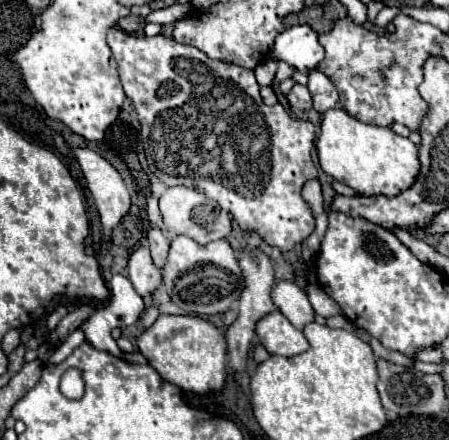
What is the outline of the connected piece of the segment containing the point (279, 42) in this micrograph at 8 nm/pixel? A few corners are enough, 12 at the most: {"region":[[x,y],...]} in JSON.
{"region":[[310,26],[276,36],[272,58],[298,72],[322,62],[324,48]]}

